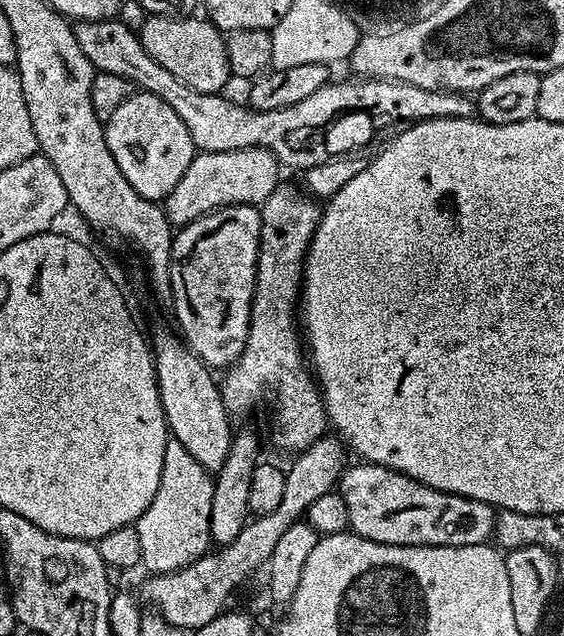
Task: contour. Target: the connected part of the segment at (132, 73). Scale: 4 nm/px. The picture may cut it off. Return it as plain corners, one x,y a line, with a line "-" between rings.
116,17
78,21
73,24
73,28
80,49
84,49
84,57
88,57
95,72
116,73
116,77
124,77
133,83
139,92
155,95
160,97
160,101
172,105
176,117
184,121
184,129
188,129
188,137
192,137
192,145
198,151
224,153
232,149
263,147
277,157
283,168
289,167
300,173
300,105
255,111
249,105
241,107
225,99
222,93
200,93
184,85
180,77
172,77
164,65
160,65
146,52
139,32
128,29
128,25

